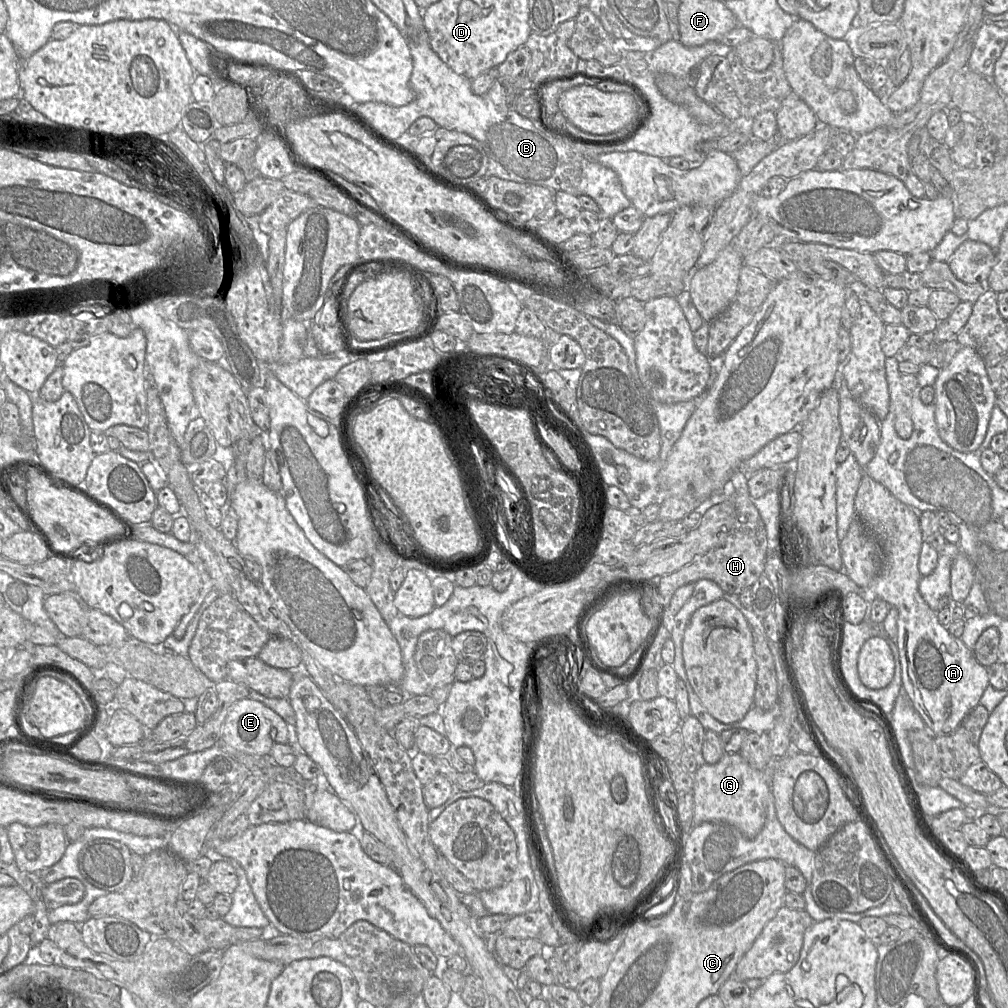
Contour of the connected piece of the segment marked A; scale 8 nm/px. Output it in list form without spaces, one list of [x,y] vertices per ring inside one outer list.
[[[863,474],[855,497],[856,518],[881,551],[881,568],[867,590],[898,610],[897,637],[902,688],[914,709],[935,736],[953,732],[975,708],[989,685],[987,668],[982,666],[960,638],[949,633],[919,592],[922,575],[918,561],[924,535],[919,513],[898,500],[882,484]]]

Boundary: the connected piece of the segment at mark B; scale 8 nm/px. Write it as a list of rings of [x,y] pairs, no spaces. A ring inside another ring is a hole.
[[[425,27],[418,37],[406,39],[413,59],[410,87],[415,98],[409,104],[398,107],[380,102],[351,102],[351,109],[365,122],[386,137],[397,140],[415,120],[428,116],[439,127],[464,132],[482,144],[488,157],[487,177],[545,186],[554,192],[565,191],[577,197],[589,196],[599,205],[600,218],[612,219],[632,205],[614,170],[587,159],[574,150],[574,143],[542,130],[536,121],[521,116],[515,109],[499,110],[487,94],[474,94],[471,80],[455,73],[432,50]]]

